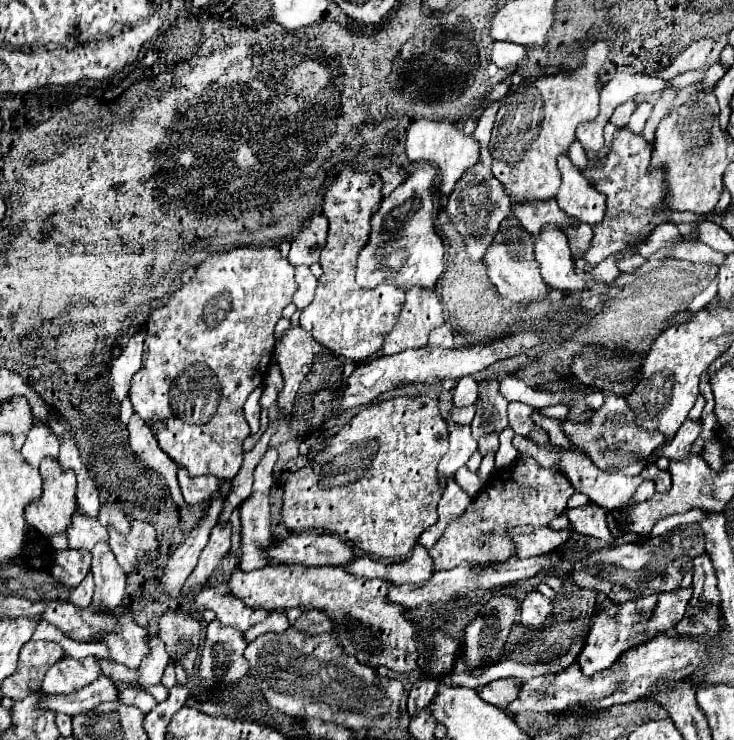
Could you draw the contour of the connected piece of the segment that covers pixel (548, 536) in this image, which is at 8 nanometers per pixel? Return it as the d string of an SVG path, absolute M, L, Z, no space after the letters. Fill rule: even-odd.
M522 526L518 528L518 534L514 536L516 540L516 552L514 558L532 558L540 554L548 554L554 548L558 548L566 538L568 530L552 530L548 526L532 528L532 526Z

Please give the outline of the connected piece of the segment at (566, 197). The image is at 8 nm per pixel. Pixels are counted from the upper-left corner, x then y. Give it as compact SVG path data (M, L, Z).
M568 156L558 158L558 168L562 174L562 186L556 194L560 210L588 226L600 224L604 218L604 194L596 192L596 188L584 180L584 174L570 162Z

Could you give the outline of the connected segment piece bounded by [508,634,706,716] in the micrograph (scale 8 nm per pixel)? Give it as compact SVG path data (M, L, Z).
M666 634L656 636L656 640L650 640L648 644L640 644L640 648L632 648L624 652L618 658L618 662L612 664L612 668L598 672L596 676L592 676L592 680L582 676L580 666L576 662L558 674L546 674L546 676L528 680L522 686L518 700L514 700L508 706L508 712L512 716L520 716L528 712L556 712L556 710L562 712L564 708L572 704L578 704L580 708L584 706L594 708L594 710L602 710L612 704L624 704L624 702L640 698L648 690L652 690L656 684L662 684L668 680L682 680L684 676L694 672L694 668L704 660L704 656L706 656L704 646L698 642L692 642L688 638L672 640Z

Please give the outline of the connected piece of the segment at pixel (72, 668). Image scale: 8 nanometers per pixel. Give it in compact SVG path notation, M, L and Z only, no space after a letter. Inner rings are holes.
M62 656L60 662L48 668L42 682L42 690L46 694L70 694L88 686L98 676L100 676L100 668L92 656L82 658L82 660Z

